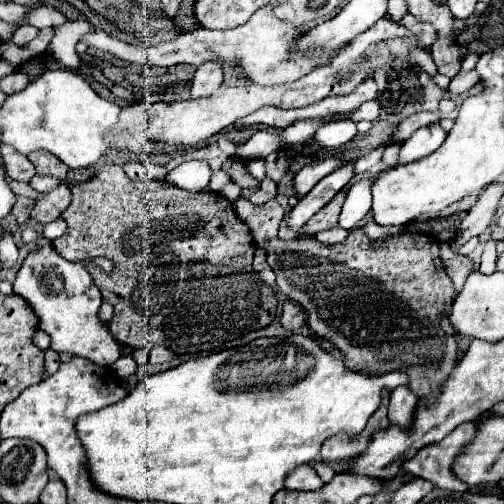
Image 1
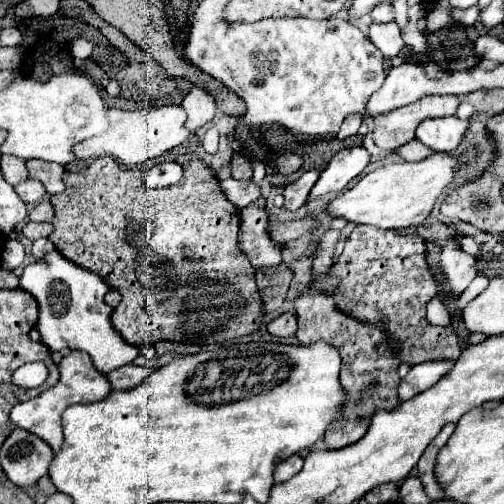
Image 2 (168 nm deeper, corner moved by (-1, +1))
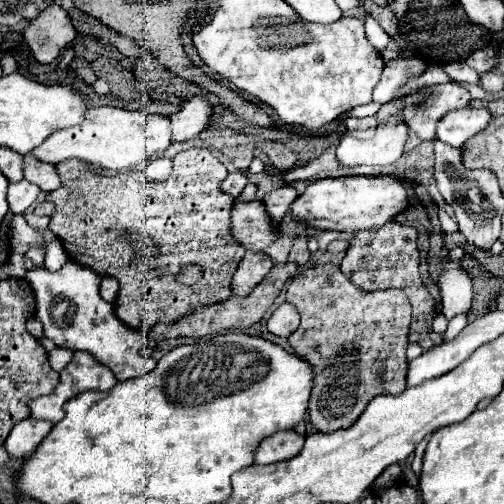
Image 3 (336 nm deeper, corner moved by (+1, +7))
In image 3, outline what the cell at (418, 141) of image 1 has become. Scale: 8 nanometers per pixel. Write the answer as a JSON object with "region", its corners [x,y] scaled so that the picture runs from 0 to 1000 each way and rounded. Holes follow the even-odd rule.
{"region":[[[913,214],[889,222],[865,250],[865,274],[901,294],[913,294],[933,270],[960,258],[972,234],[976,230],[968,214]]]}

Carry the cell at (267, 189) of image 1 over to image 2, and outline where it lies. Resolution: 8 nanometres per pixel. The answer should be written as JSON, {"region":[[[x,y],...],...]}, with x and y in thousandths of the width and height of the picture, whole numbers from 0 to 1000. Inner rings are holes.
{"region":[[[448,353],[448,357],[437,357],[437,369],[440,369],[440,381],[448,385],[448,393],[472,413],[488,413],[508,393],[516,393],[516,373],[496,357],[484,361],[484,357]]]}

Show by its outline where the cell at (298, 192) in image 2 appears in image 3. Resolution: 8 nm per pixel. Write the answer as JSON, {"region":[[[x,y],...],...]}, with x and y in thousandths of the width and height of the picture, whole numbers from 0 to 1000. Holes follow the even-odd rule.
{"region":[[[563,365],[552,377],[544,377],[532,389],[524,389],[528,417],[532,417],[532,425],[536,425],[544,444],[560,440],[563,425],[571,421],[571,413],[579,409],[579,397],[587,397],[587,389],[591,389],[591,377],[583,373],[583,365]]]}

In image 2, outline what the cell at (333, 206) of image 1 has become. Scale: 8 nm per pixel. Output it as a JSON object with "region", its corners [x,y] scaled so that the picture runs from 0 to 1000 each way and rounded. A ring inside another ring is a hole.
{"region":[[[611,429],[603,437],[583,440],[540,440],[540,437],[532,440],[532,464],[552,488],[563,488],[615,460],[623,460],[623,437]]]}

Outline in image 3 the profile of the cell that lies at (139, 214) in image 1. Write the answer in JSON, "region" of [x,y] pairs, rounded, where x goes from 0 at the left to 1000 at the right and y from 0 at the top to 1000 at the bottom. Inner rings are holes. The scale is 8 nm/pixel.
{"region":[[[377,294],[357,302],[345,313],[337,353],[313,365],[290,361],[286,345],[266,337],[222,349],[190,345],[171,321],[159,317],[119,321],[111,341],[123,369],[91,389],[91,397],[111,405],[99,456],[123,480],[143,520],[183,532],[198,548],[226,548],[238,560],[238,579],[230,591],[234,607],[226,599],[226,619],[238,639],[266,655],[298,655],[310,643],[341,643],[464,583],[456,560],[488,492],[476,492],[456,464],[456,417],[464,393],[437,373],[440,357],[452,349],[452,337],[413,294]],[[373,524],[401,528],[401,556],[381,567],[365,567],[349,556],[353,540]]]}

